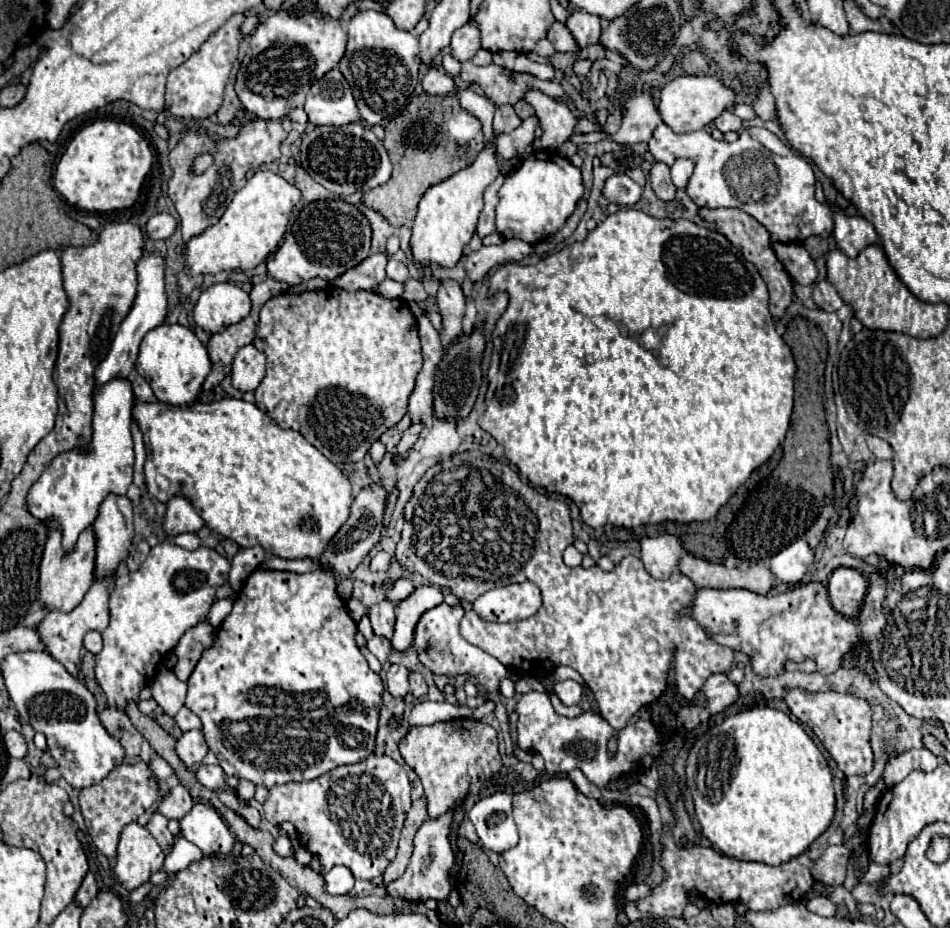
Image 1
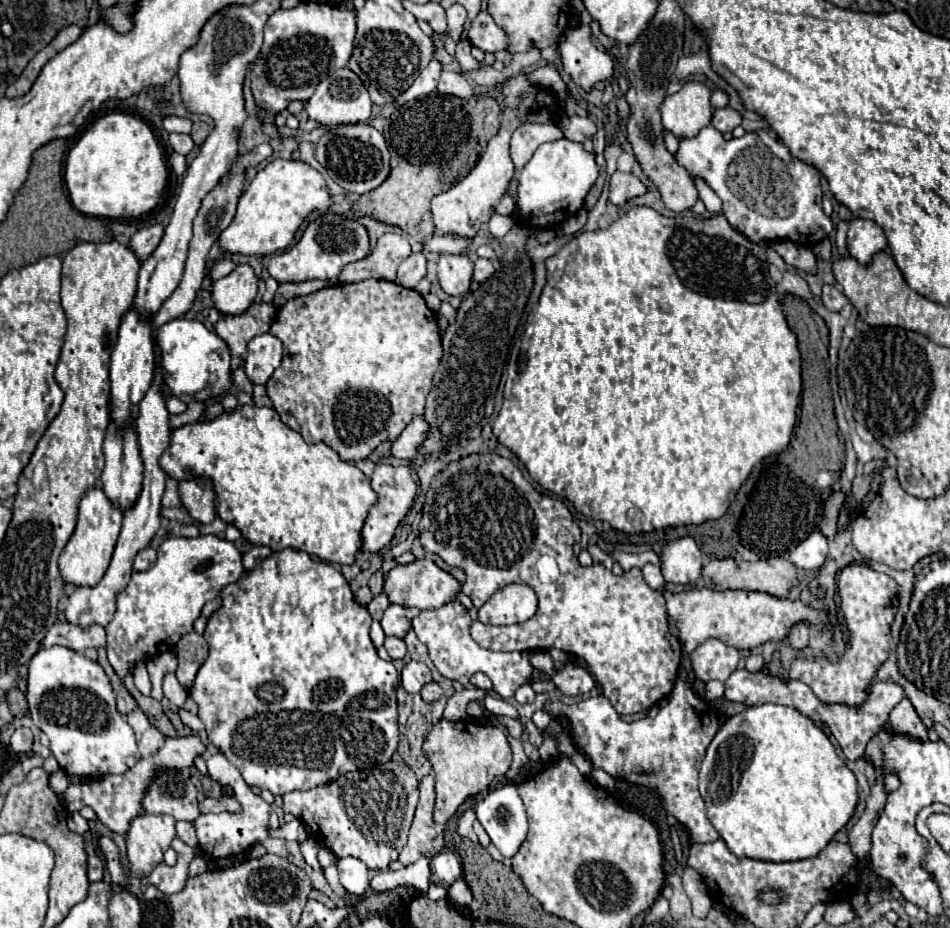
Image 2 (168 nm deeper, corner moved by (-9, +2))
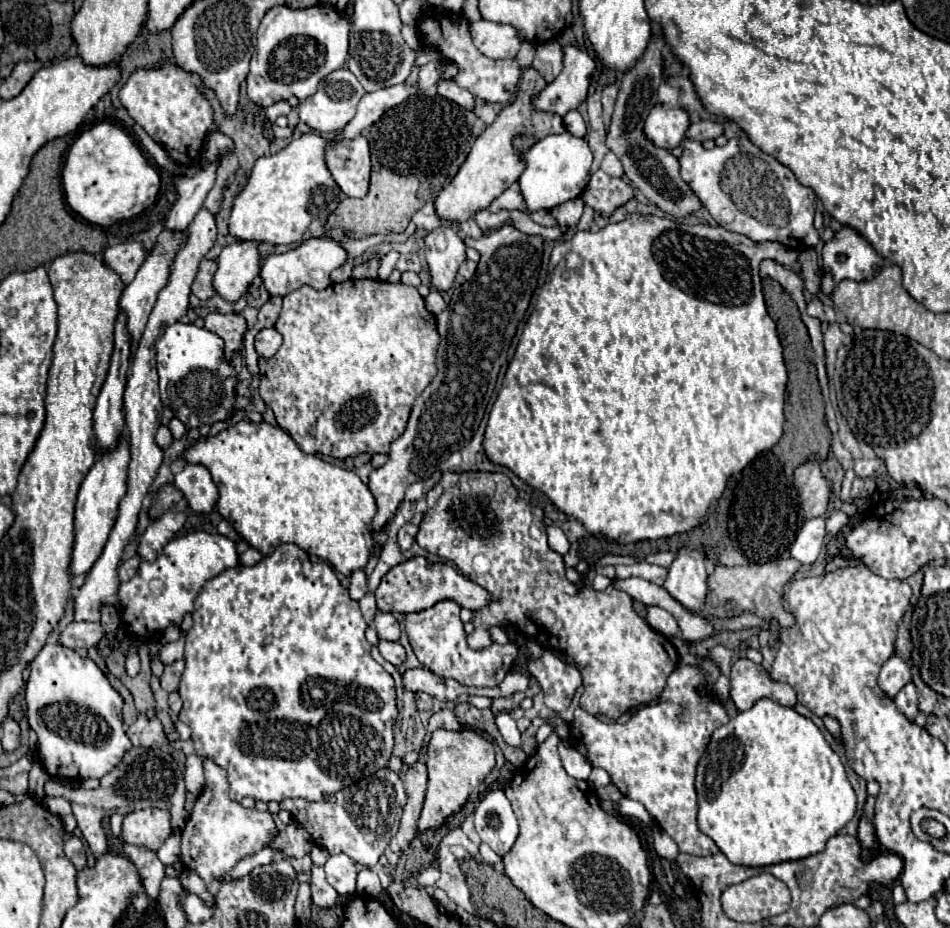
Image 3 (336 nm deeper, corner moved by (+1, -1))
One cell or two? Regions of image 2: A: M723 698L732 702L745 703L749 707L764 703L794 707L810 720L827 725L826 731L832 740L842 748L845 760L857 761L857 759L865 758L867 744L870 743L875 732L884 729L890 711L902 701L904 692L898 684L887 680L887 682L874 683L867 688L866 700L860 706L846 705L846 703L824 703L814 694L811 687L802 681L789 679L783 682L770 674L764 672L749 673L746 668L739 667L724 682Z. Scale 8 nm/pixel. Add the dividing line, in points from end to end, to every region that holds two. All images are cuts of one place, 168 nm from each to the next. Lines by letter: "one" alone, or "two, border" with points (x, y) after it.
A: one

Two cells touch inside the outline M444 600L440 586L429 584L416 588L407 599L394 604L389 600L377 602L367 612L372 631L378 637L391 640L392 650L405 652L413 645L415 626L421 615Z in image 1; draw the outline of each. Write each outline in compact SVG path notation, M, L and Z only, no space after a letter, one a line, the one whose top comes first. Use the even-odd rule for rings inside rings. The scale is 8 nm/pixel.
M429 584L416 588L412 596L399 602L395 606L396 623L394 635L391 640L392 650L395 652L405 652L413 645L415 626L421 615L437 605L441 605L444 600L444 593L440 586Z
M384 600L375 603L367 612L372 631L378 637L392 640L396 623L395 606L391 601Z

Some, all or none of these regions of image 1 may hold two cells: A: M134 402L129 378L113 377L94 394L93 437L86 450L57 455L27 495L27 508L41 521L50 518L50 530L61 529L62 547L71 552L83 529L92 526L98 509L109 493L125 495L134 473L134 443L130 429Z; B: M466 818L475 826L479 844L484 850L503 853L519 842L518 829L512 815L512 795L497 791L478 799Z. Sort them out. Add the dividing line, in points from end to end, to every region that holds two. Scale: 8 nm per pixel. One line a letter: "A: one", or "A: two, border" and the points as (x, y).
A: one
B: one

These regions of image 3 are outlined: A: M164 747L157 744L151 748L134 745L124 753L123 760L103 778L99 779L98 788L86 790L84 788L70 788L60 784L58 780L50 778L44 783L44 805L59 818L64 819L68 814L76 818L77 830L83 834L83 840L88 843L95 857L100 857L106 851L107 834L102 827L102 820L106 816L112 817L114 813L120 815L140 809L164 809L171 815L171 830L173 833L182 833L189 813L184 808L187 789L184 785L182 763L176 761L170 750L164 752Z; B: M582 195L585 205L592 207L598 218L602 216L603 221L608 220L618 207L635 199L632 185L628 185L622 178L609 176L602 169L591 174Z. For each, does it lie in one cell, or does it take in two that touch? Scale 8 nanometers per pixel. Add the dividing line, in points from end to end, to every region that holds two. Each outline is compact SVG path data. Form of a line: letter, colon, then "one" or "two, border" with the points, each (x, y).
A: two, border (45, 797), (64, 797), (69, 804), (71, 813)
B: one

